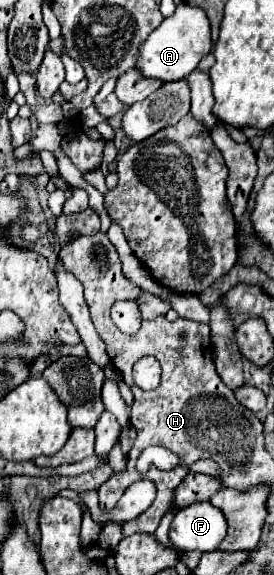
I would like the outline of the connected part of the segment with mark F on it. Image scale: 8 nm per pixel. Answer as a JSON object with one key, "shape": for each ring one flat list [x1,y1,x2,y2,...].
{"shape":[[208,501,180,509,170,525,170,541,180,551,214,551,226,535,226,519]]}

